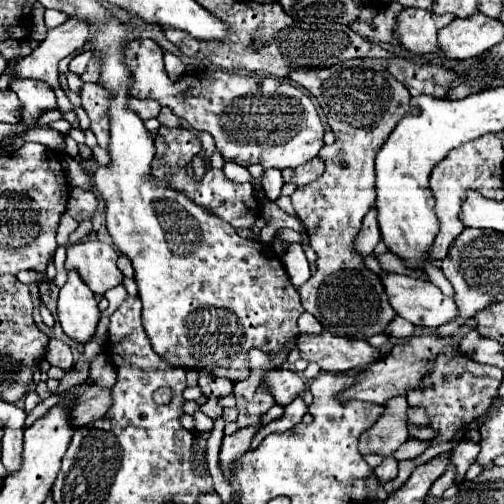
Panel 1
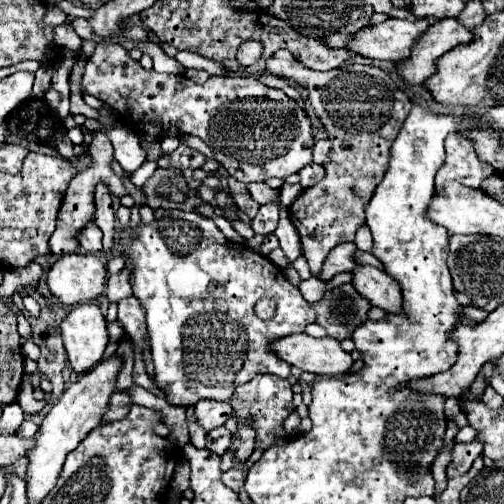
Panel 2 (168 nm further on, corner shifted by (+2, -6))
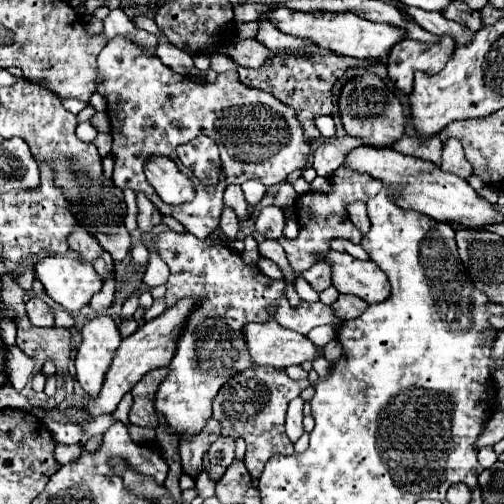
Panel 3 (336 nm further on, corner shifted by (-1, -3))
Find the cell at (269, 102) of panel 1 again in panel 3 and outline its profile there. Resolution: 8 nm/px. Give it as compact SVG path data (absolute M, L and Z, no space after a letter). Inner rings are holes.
M115 37L103 47L103 51L97 57L97 71L101 75L101 81L97 83L97 93L101 93L107 99L107 115L111 121L111 135L113 135L113 153L117 155L113 183L121 189L129 187L133 191L143 191L151 199L151 203L161 211L161 215L175 217L195 237L207 237L219 227L219 217L223 210L223 194L227 185L231 183L241 185L247 179L259 179L263 185L271 187L271 185L283 183L291 171L303 169L307 165L307 159L311 155L311 143L307 141L307 137L303 137L303 127L299 125L295 111L289 105L283 105L283 101L273 97L271 93L241 85L239 75L235 71L221 73L215 83L195 81L187 75L179 75L171 71L157 57L147 55L141 47L137 47L135 43L123 37ZM195 135L207 135L219 145L221 165L227 175L225 181L217 185L203 185L194 177L191 169L185 167L177 157L175 147L191 141ZM149 153L171 157L178 169L193 180L196 195L191 203L167 205L159 199L155 189L145 179L145 171L143 171Z

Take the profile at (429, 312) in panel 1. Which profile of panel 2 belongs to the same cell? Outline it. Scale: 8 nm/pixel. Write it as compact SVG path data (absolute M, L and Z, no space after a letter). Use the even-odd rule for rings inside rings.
M356 266L352 270L352 286L372 306L382 308L388 314L398 314L402 306L402 290L384 270L374 266Z

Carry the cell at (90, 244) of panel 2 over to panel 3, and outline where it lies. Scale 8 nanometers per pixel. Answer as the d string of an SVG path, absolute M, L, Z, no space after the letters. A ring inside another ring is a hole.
M103 251L101 255L99 255L99 259L95 259L93 261L93 267L99 271L99 275L105 279L107 275L109 275L109 271L113 269L113 259L111 259L111 255L107 253L107 251Z

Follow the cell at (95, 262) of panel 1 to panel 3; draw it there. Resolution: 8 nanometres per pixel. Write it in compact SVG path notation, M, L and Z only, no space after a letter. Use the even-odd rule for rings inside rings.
M45 257L35 265L35 277L45 285L47 295L67 311L83 309L103 281L93 265L71 257Z

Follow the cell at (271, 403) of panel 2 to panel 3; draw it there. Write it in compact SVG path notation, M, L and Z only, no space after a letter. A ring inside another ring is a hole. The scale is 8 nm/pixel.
M253 367L245 373L235 375L223 385L213 401L213 417L221 423L221 435L241 437L247 443L245 467L253 477L263 473L265 463L275 453L291 455L293 443L285 433L285 411L291 399L299 397L299 393L307 387L307 381L293 381L285 375L283 369L271 367Z

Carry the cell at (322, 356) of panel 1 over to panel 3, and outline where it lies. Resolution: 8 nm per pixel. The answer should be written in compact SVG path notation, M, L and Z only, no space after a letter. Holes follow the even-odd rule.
M277 321L249 323L245 327L245 341L257 365L271 365L279 369L315 361L323 355L311 339L293 329L281 327Z

